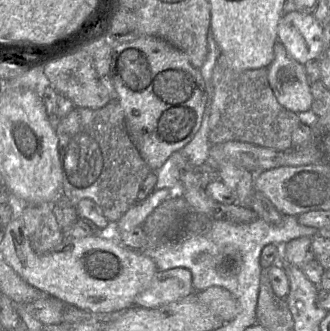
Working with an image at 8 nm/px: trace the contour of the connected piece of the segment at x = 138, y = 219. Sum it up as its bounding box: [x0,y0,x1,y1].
[104,183,182,238]

